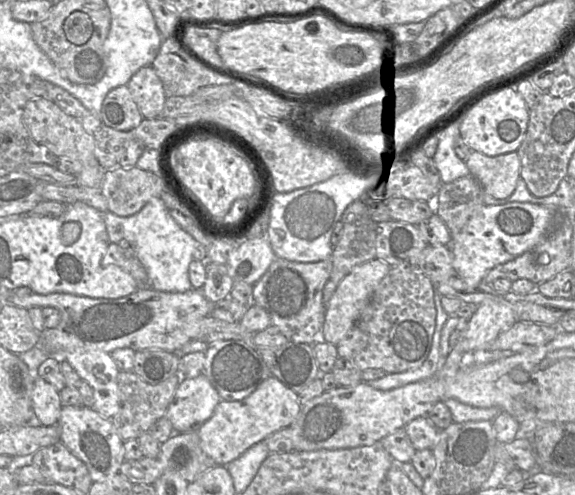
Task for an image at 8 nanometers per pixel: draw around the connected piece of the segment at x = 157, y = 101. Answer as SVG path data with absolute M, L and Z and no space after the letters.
M152 66L139 69L127 87L144 119L160 117L166 96L163 84Z

